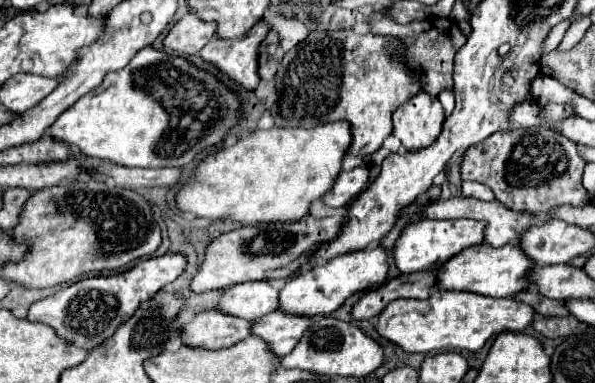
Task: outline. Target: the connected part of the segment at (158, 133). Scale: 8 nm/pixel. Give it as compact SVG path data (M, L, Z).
M145 47L127 67L105 75L93 93L87 93L73 107L63 111L49 127L49 135L69 147L75 145L79 153L89 159L105 159L123 167L183 167L201 151L215 147L227 137L239 121L239 109L237 97L217 77L177 55Z

